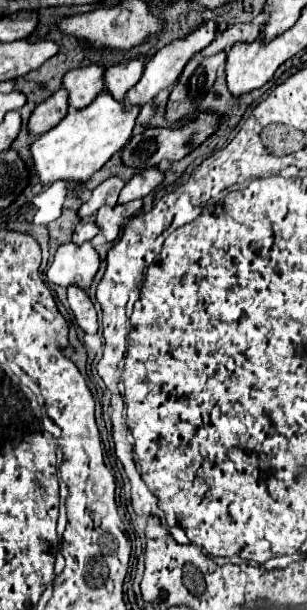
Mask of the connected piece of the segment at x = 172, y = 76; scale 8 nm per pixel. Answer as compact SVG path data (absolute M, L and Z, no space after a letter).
M208 21L208 23L202 23L198 25L190 35L182 37L182 39L176 39L172 43L168 43L166 47L162 47L154 57L150 57L150 61L146 63L146 69L144 69L144 75L142 79L126 93L126 99L124 99L124 107L130 109L130 107L142 107L146 101L154 99L162 89L174 85L184 69L184 65L188 63L190 57L194 57L198 51L202 51L206 45L210 45L210 41L216 37L216 21Z

